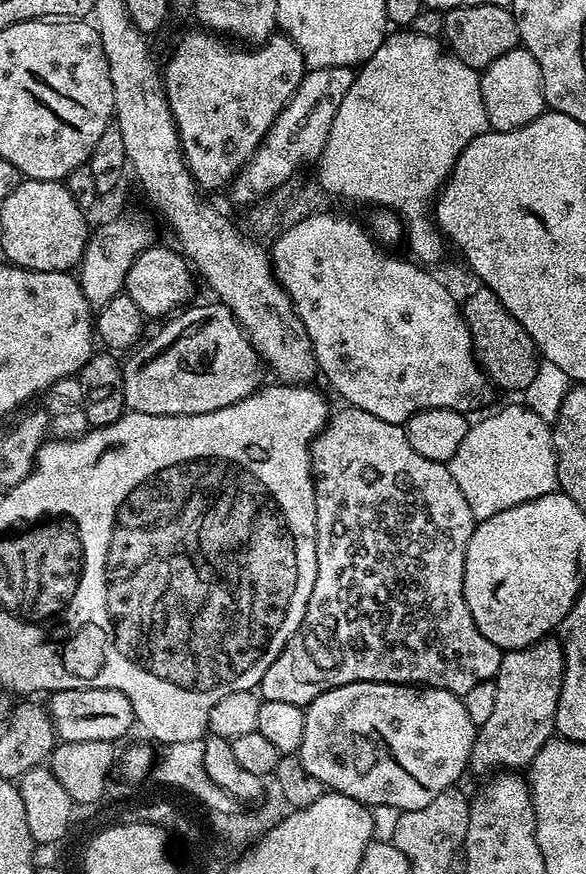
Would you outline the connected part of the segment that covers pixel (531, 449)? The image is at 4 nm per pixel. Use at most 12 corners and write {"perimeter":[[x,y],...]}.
{"perimeter":[[520,402],[447,465],[478,522],[560,487],[552,424]]}

